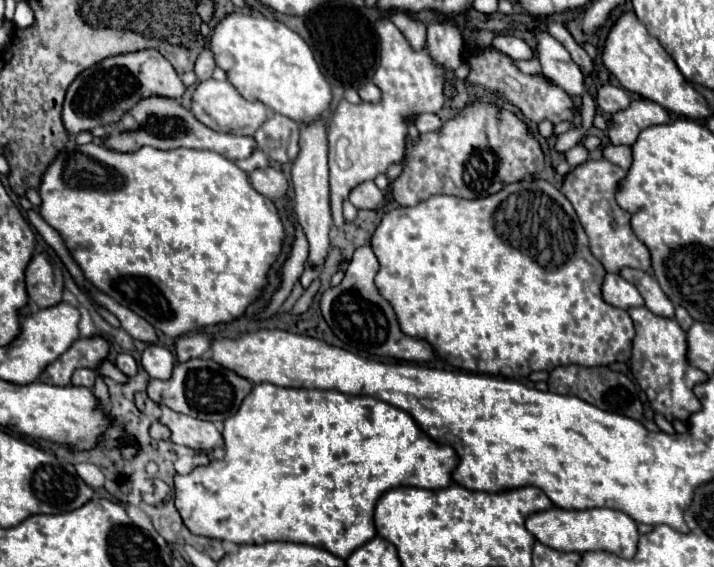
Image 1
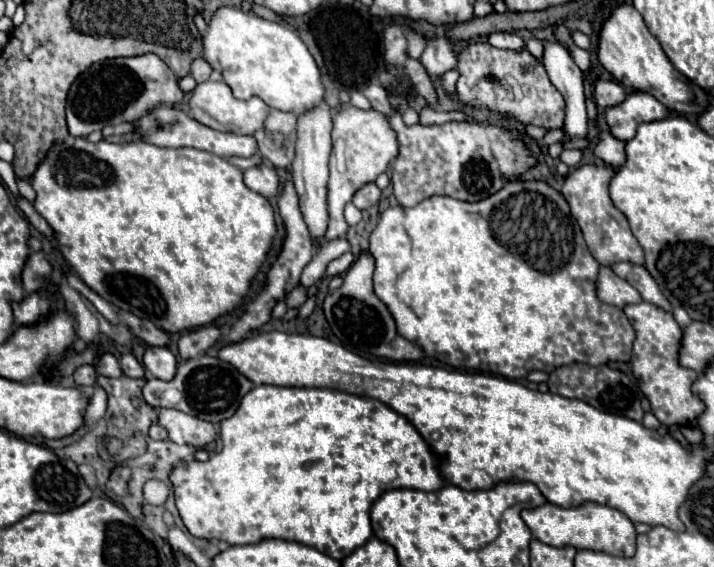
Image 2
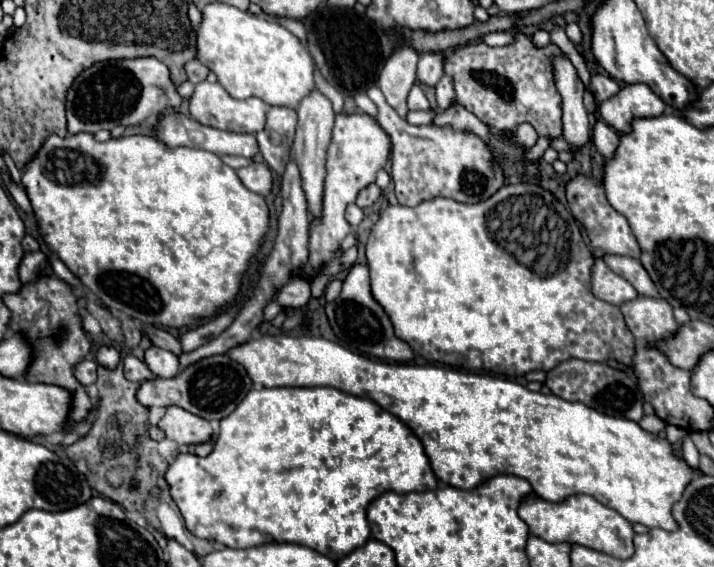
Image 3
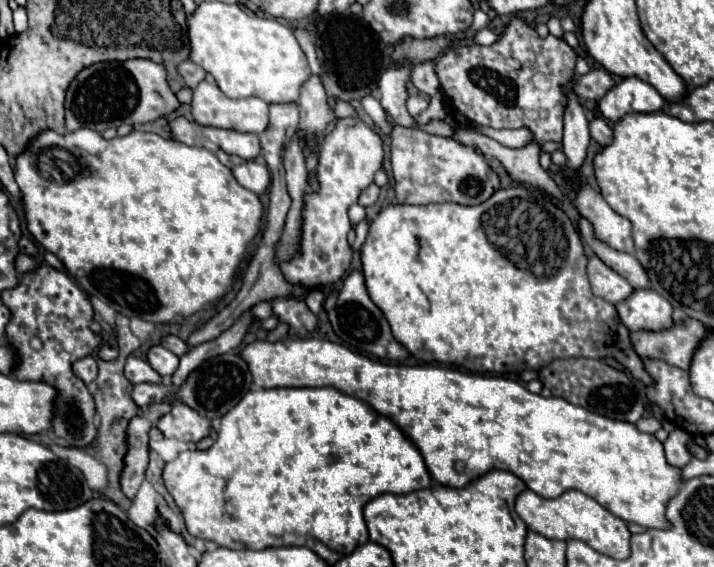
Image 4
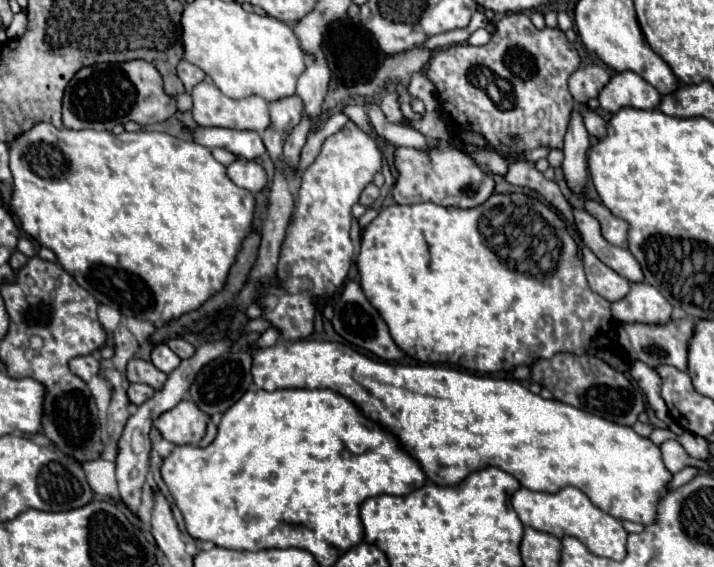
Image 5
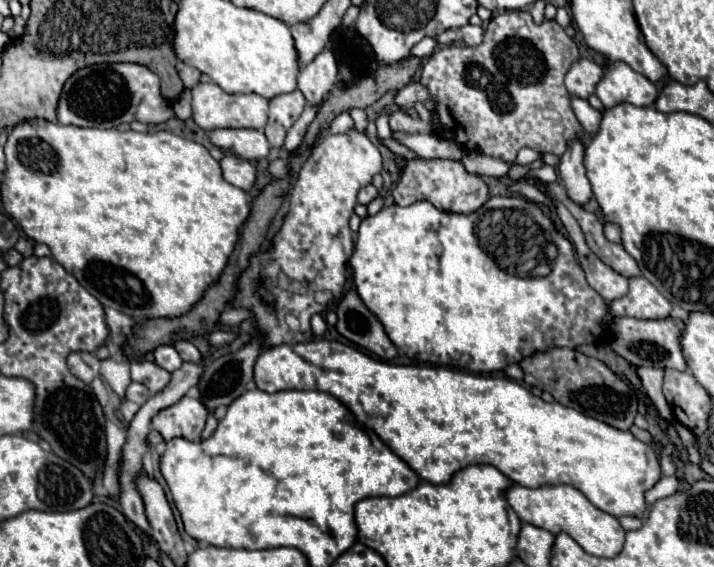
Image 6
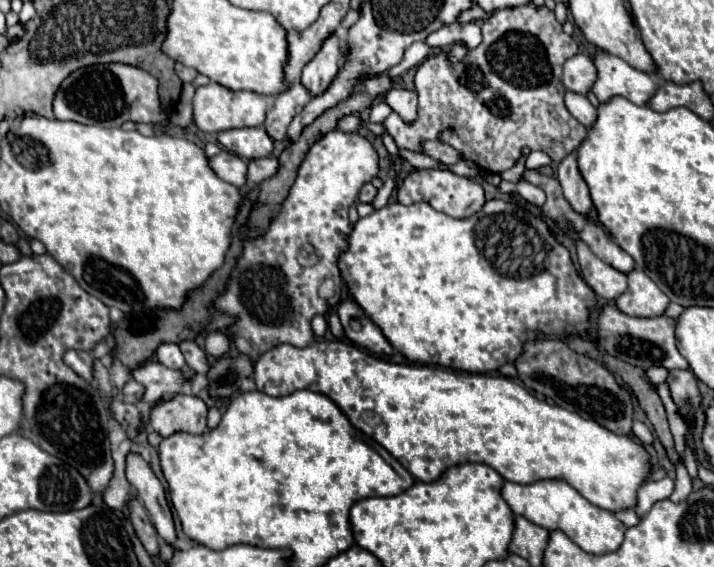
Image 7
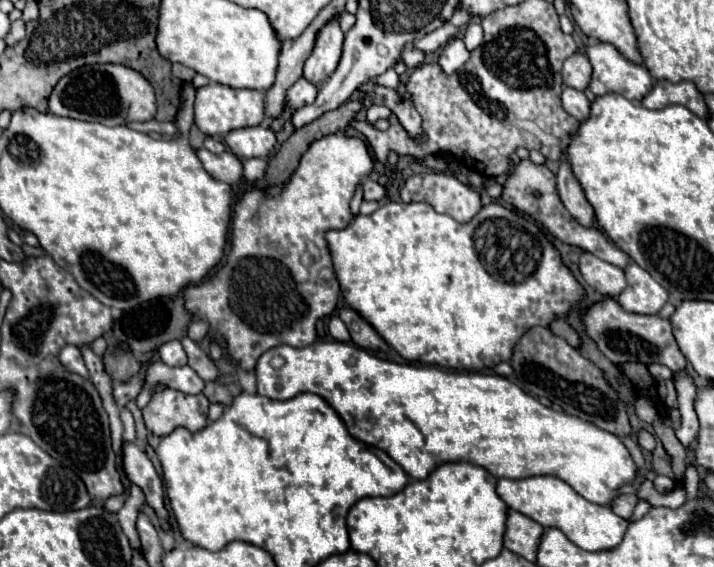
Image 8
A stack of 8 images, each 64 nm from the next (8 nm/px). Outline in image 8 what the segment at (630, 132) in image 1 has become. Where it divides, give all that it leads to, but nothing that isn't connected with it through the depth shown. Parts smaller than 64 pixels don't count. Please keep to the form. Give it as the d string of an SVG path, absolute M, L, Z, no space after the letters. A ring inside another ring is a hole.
M592 42L586 48L586 56L594 68L590 90L594 96L604 96L610 92L622 94L632 102L640 102L640 96L646 96L652 90L650 72L626 60L614 46Z

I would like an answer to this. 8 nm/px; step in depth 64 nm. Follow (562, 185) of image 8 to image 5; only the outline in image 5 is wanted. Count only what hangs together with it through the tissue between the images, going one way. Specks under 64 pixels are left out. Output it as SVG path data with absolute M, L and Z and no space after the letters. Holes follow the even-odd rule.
M574 108L572 118L568 124L568 132L564 136L564 162L562 170L566 176L568 186L574 194L584 194L584 182L586 182L586 152L590 148L588 130L584 128L580 112Z

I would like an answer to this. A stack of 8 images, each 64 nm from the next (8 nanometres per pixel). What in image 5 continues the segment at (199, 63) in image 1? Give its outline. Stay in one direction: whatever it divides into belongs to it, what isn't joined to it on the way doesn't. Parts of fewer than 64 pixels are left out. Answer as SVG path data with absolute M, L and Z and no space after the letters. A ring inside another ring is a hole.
M182 60L182 62L178 64L178 76L180 76L180 80L184 82L186 92L192 92L192 88L194 88L198 82L204 80L204 72L202 72L198 66L194 66L194 64L186 62L186 60Z

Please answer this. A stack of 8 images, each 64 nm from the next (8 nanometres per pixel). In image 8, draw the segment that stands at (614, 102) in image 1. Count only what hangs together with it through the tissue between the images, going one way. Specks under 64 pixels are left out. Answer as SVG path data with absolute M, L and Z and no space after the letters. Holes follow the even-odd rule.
M572 54L562 68L564 84L576 90L586 90L592 78L592 66L584 54Z

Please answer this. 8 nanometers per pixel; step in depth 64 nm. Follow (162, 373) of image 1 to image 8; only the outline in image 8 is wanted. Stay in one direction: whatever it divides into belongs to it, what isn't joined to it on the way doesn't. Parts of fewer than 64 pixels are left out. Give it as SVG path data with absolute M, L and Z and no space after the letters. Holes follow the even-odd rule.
M178 340L162 344L158 354L160 354L160 360L164 364L168 364L168 366L186 366L186 360L188 360L186 352L184 352L184 348L182 348L182 344Z

